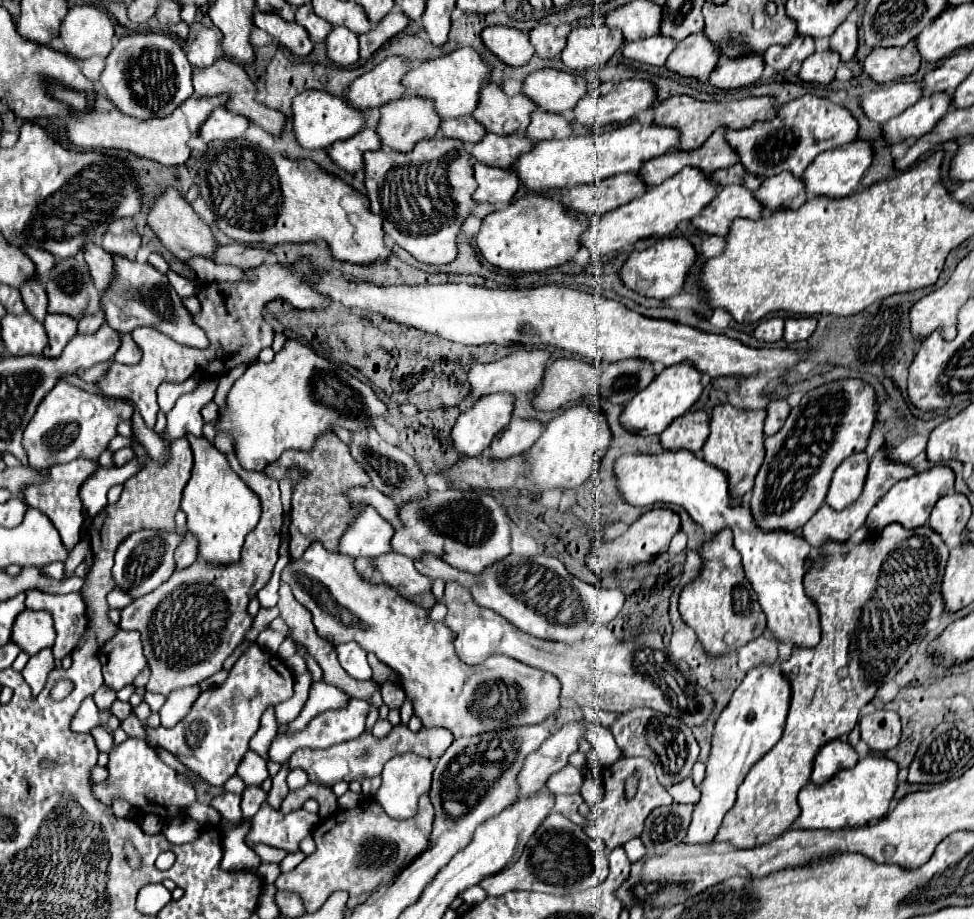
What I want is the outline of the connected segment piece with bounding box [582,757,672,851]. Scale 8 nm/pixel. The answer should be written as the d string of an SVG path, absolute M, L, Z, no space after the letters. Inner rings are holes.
M620 757L616 763L612 763L610 767L604 767L602 769L602 785L604 785L604 797L602 801L594 803L586 815L586 823L582 825L582 831L594 839L594 837L600 837L604 843L606 843L606 849L612 851L616 847L622 847L626 841L638 837L644 829L644 821L648 819L648 815L656 809L656 807L664 807L664 805L672 805L672 797L670 793L658 783L656 779L656 773L654 773L654 763L650 763L648 759L642 759L642 757ZM634 771L640 771L642 779L640 779L640 787L638 787L638 793L632 801L626 801L624 797L624 781L630 773Z

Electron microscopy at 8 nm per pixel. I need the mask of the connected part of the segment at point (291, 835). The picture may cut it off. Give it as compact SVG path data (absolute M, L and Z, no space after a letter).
M264 803L262 809L254 815L254 825L246 837L246 843L250 847L254 843L266 843L292 853L292 851L298 851L300 841L312 833L318 821L320 819L316 813L308 813L300 809L300 811L282 815L280 811L274 811Z

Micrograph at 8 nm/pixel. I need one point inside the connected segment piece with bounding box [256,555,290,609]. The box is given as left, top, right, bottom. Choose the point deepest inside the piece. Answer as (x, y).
(268, 596)

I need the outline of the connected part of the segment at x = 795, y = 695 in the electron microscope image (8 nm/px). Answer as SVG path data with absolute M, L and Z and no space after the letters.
M898 523L888 525L878 537L868 537L866 541L852 547L852 551L842 557L842 547L846 543L830 543L826 555L820 561L814 561L810 571L804 577L806 595L814 601L820 625L822 641L814 649L796 649L792 657L780 663L782 675L790 683L790 711L784 727L782 739L748 771L744 783L738 789L738 801L734 809L728 811L716 841L728 841L736 847L750 849L754 845L766 843L774 837L780 837L800 815L798 793L810 781L814 757L822 745L838 737L848 735L860 715L860 709L870 703L878 687L890 681L896 671L910 659L912 649L920 643L924 625L942 615L942 595L938 591L942 583L942 571L948 559L948 547L934 535L930 527L918 527L916 531L906 531Z

